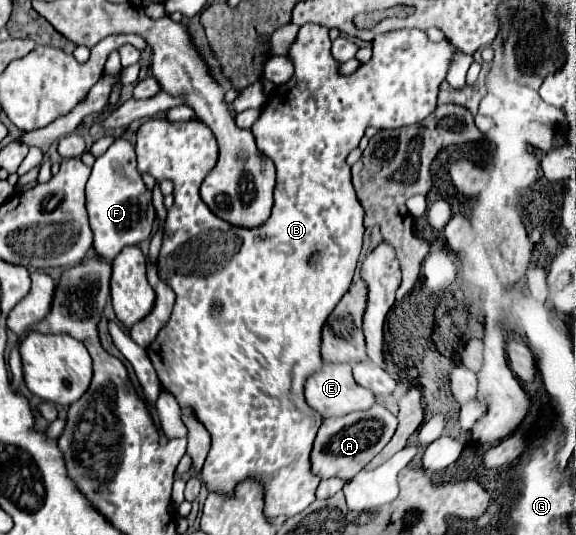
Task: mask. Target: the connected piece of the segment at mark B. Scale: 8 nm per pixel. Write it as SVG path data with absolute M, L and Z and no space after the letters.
M307 23L307 25L303 25L299 29L299 33L297 33L297 37L291 43L289 53L287 53L287 57L291 59L293 69L295 69L293 77L287 83L275 87L269 93L269 99L267 99L267 103L265 103L265 107L261 111L261 117L253 125L253 135L257 139L257 145L261 149L261 153L267 155L275 163L275 169L277 169L277 185L275 185L273 191L274 203L271 215L263 225L259 225L255 229L235 227L235 225L219 219L201 201L199 194L201 181L213 169L213 165L218 159L218 145L215 143L215 137L213 137L211 129L205 123L201 123L199 119L197 121L187 121L187 123L173 123L173 121L167 121L165 117L155 117L155 119L145 121L137 131L135 153L137 153L139 173L141 175L149 173L157 181L169 179L169 181L173 181L173 187L175 187L173 189L175 203L167 211L167 219L165 219L165 225L163 225L163 245L161 245L161 251L159 251L159 257L157 257L157 269L159 269L159 277L173 287L177 299L175 299L175 307L173 307L173 313L171 313L167 325L159 331L155 341L147 347L147 355L149 355L149 359L151 359L155 371L157 371L157 377L161 381L161 389L171 393L177 399L177 403L181 405L181 409L191 409L195 419L199 419L199 423L205 425L205 429L211 435L211 451L209 451L205 467L201 471L201 481L205 483L207 491L223 495L223 497L231 497L235 493L235 487L241 483L243 477L255 479L255 481L259 481L263 485L263 493L265 493L265 497L263 497L265 499L265 509L263 511L267 511L267 517L277 517L277 515L291 517L291 515L301 513L307 505L311 505L315 501L315 489L319 485L319 477L315 477L311 473L311 469L309 469L309 453L311 453L315 433L317 433L319 425L323 423L323 419L319 417L319 413L315 413L305 403L303 385L305 385L307 377L313 375L315 371L319 371L319 367L323 365L321 355L319 355L321 327L323 327L329 313L335 309L335 305L339 303L339 299L345 295L345 291L351 285L351 279L353 279L353 273L355 273L355 267L357 267L357 259L359 259L359 253L361 253L361 245L363 245L363 231L365 231L365 227L363 227L365 211L363 211L363 207L361 207L361 203L359 203L359 199L355 195L353 185L351 185L351 171L349 171L349 165L345 163L345 159L359 145L359 141L363 137L363 131L369 125L377 127L377 129L395 129L395 127L419 123L421 119L431 115L435 111L439 83L445 79L447 65L449 65L453 53L457 51L447 41L441 41L441 43L431 41L427 37L427 33L419 31L419 29L399 29L399 31L389 31L389 33L377 35L372 41L372 46L373 57L371 57L371 61L361 65L361 71L355 71L351 75L343 75L343 73L337 71L339 65L335 63L335 57L331 55L329 29L313 25L313 23Z

